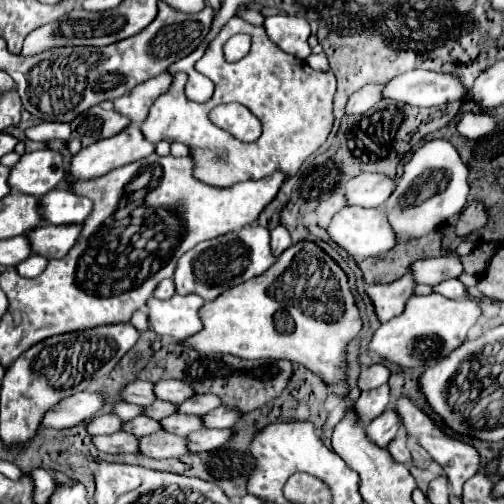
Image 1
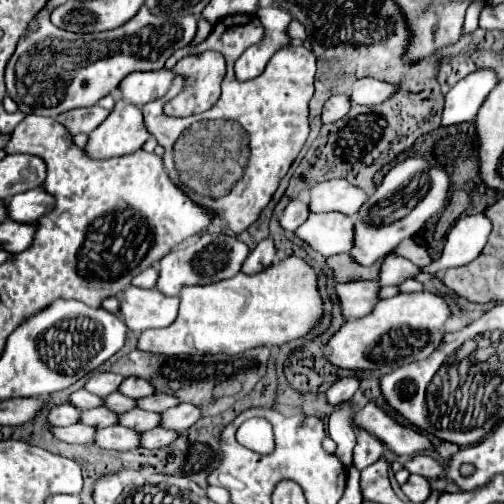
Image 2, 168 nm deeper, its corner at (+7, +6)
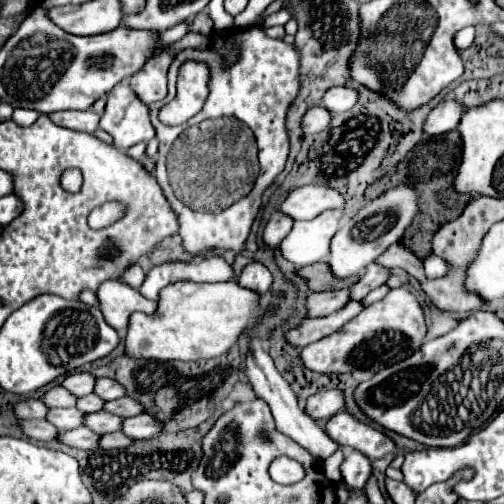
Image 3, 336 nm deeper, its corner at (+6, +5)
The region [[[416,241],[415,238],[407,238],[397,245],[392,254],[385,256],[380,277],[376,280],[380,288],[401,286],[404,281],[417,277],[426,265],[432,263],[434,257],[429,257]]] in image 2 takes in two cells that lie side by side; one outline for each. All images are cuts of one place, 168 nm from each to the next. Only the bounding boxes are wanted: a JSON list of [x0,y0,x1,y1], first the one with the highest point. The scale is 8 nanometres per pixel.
[[392,238,434,268],[376,254,423,288]]

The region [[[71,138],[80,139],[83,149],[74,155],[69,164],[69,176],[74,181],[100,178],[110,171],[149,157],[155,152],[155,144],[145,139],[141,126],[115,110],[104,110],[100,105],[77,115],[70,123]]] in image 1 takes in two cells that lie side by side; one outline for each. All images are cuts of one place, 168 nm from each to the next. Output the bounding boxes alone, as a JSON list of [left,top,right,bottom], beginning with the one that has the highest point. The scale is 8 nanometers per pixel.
[[71,105,130,147],[69,122,155,181]]

